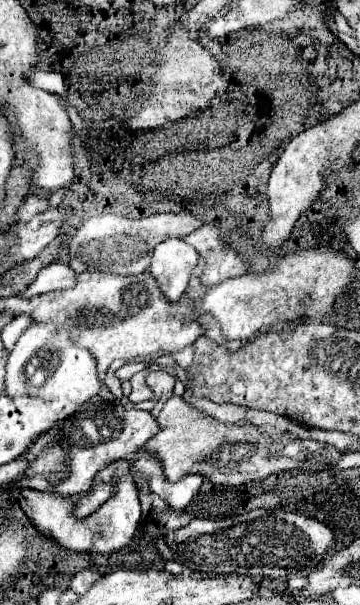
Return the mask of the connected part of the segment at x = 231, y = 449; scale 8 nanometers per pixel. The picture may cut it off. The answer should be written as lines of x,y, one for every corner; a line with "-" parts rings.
177,395
167,399
163,411
157,415
157,421
161,425
161,431
149,443
145,443
143,449
159,455
167,479
171,479
173,483
187,473
199,473
211,479
215,485
243,485
249,481
261,481
275,471
319,471
319,467
307,467
307,463
295,463
295,459
271,457
271,453
279,451
279,447
285,447
293,441
289,433
275,441
257,425
221,423

